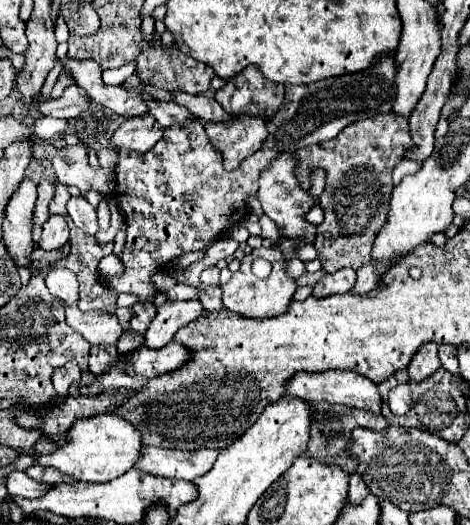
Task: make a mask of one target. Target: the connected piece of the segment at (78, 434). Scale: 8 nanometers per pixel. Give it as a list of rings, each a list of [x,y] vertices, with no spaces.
[[[97,415],[97,419],[81,419],[81,423],[73,423],[67,431],[67,443],[63,447],[41,437],[33,451],[37,453],[35,463],[43,467],[55,467],[67,475],[73,475],[77,481],[103,483],[133,469],[141,455],[141,447],[141,433],[133,423],[119,415]]]

